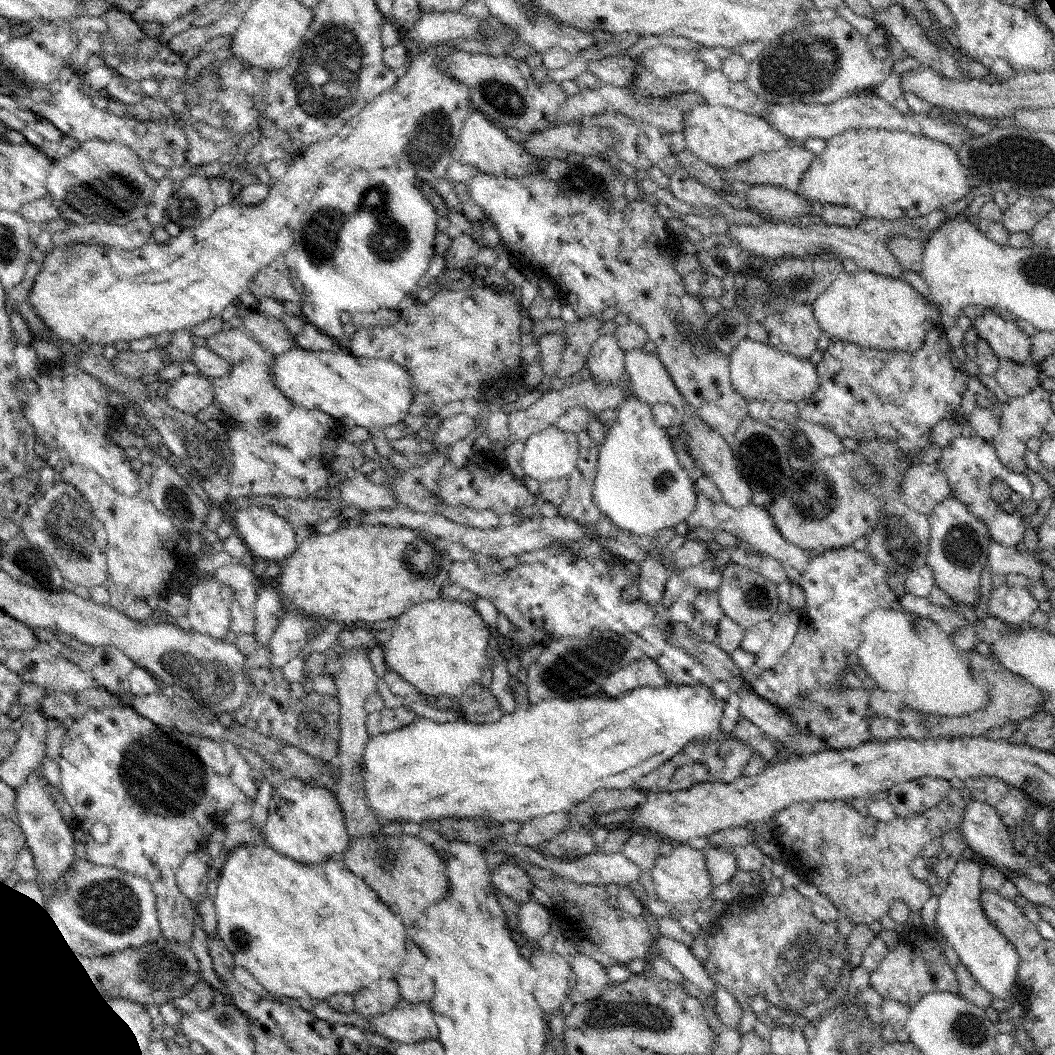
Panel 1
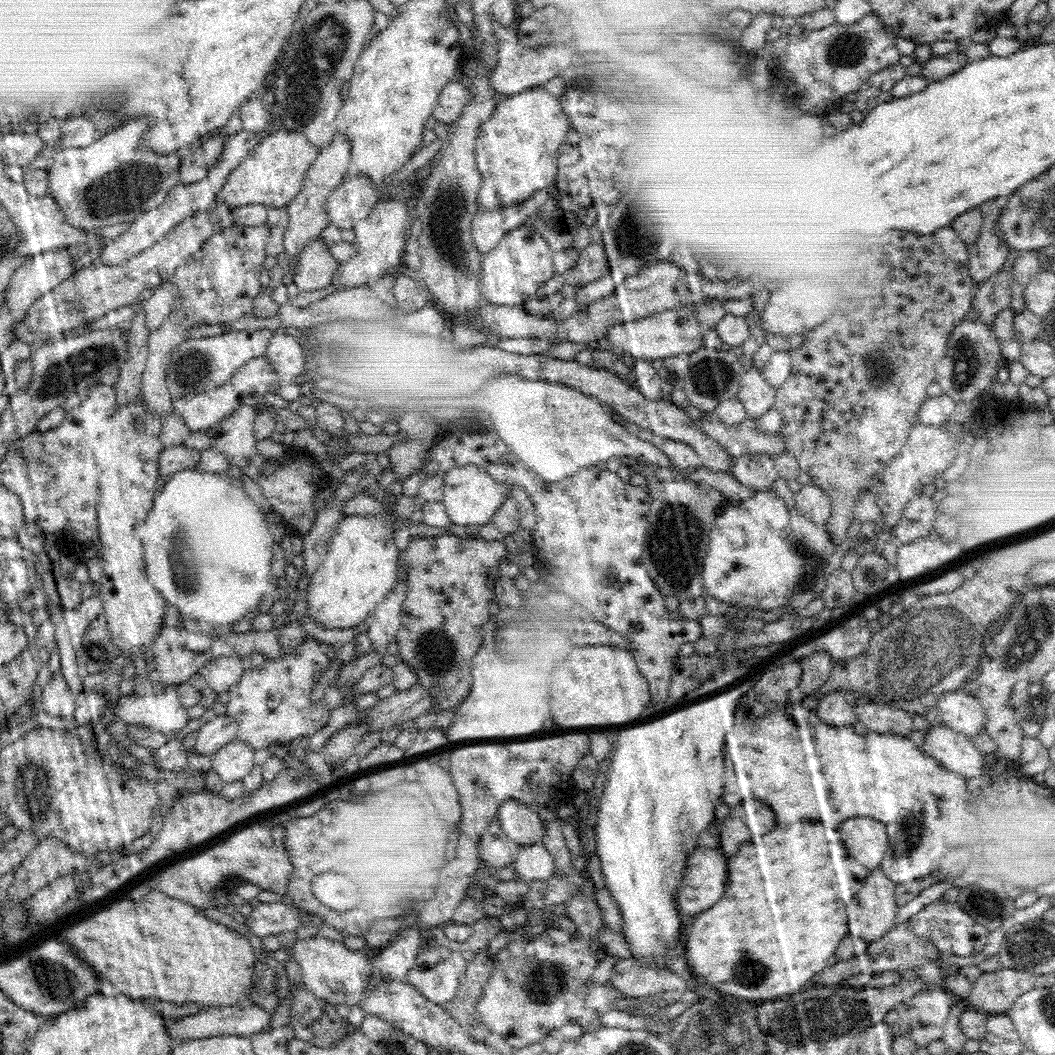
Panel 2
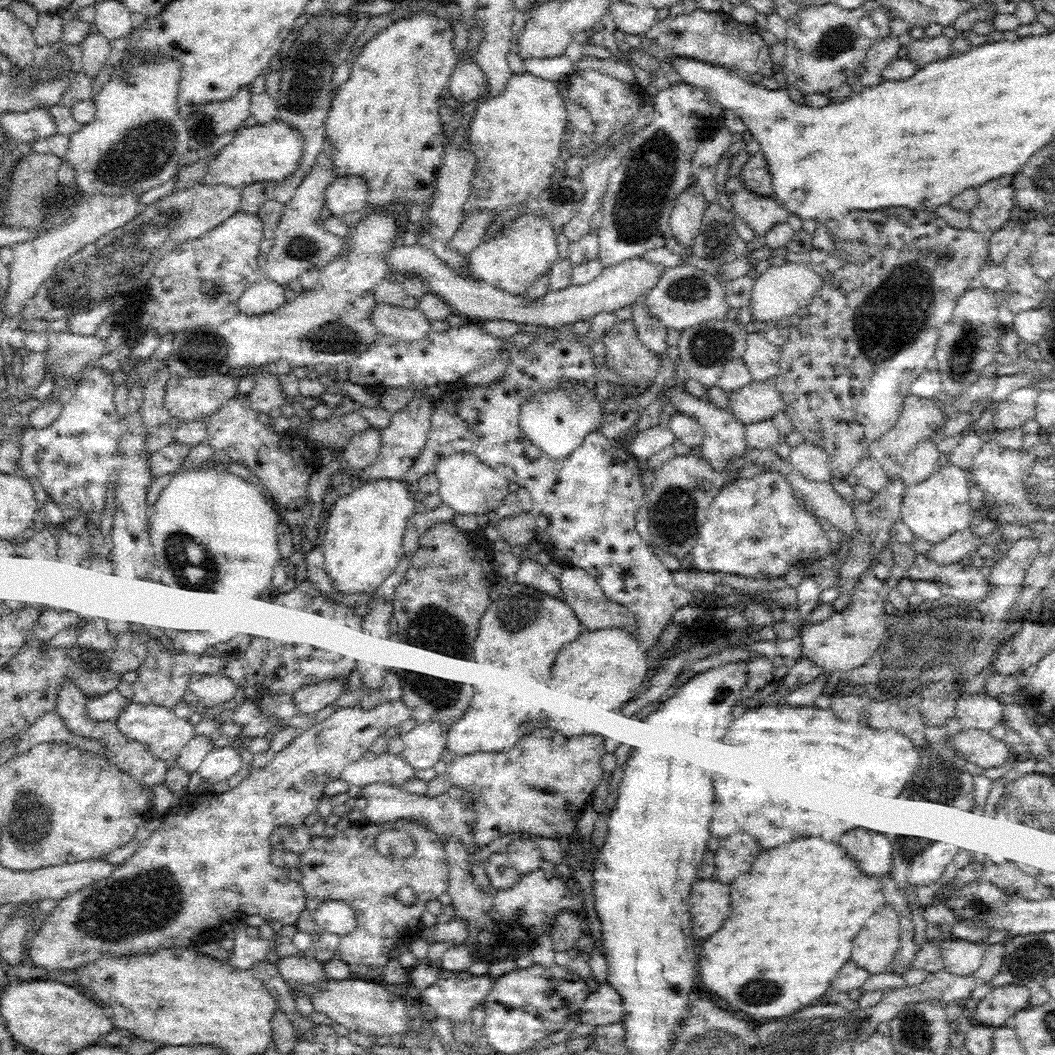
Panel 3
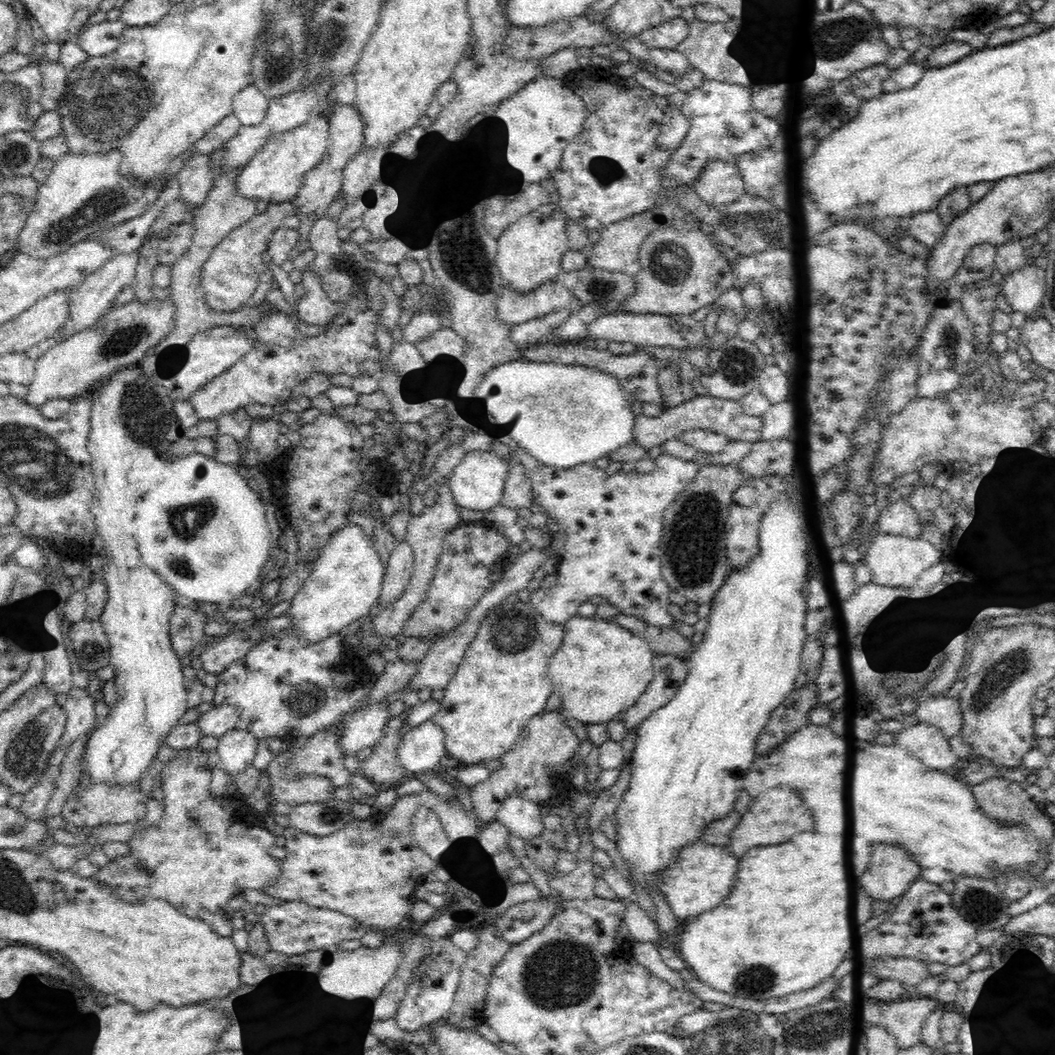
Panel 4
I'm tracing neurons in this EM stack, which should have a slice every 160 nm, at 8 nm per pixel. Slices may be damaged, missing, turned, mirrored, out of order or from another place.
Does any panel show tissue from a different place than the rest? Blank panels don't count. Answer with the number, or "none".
none

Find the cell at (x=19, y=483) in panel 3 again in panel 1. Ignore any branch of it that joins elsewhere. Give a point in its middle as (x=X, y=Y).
(x=274, y=24)

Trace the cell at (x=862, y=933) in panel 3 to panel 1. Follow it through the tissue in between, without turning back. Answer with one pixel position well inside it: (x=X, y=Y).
(x=380, y=997)

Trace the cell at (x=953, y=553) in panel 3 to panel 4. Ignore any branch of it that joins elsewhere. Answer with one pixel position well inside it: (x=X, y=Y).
(x=872, y=602)

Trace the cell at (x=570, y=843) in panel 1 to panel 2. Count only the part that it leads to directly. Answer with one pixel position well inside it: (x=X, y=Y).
(x=817, y=668)

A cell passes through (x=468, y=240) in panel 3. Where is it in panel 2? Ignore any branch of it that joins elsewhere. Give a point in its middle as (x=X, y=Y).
(x=489, y=227)

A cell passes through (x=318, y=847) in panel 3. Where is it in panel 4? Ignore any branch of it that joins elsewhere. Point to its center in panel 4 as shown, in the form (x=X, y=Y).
(x=368, y=871)

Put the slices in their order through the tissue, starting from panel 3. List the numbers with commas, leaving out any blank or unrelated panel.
3, 2, 4, 1

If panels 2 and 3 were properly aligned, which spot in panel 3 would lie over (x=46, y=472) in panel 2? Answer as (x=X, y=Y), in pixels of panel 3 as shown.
(x=49, y=456)

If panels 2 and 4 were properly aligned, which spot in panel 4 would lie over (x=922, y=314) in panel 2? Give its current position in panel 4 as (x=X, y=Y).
(x=906, y=303)

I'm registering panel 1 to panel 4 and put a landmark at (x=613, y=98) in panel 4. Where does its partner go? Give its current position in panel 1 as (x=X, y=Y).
(x=930, y=366)

